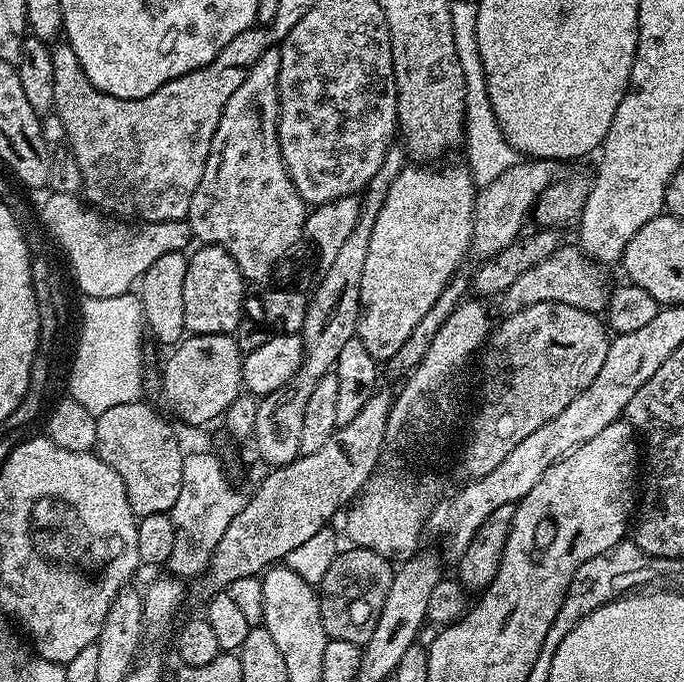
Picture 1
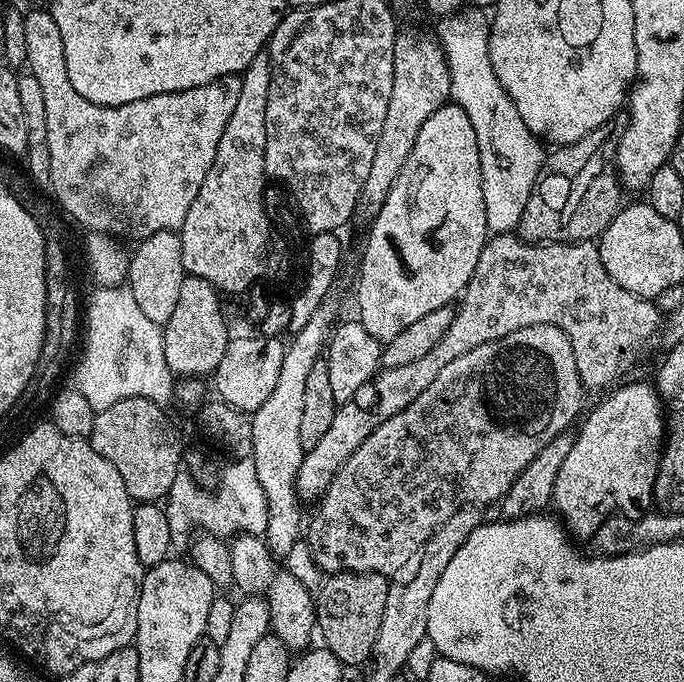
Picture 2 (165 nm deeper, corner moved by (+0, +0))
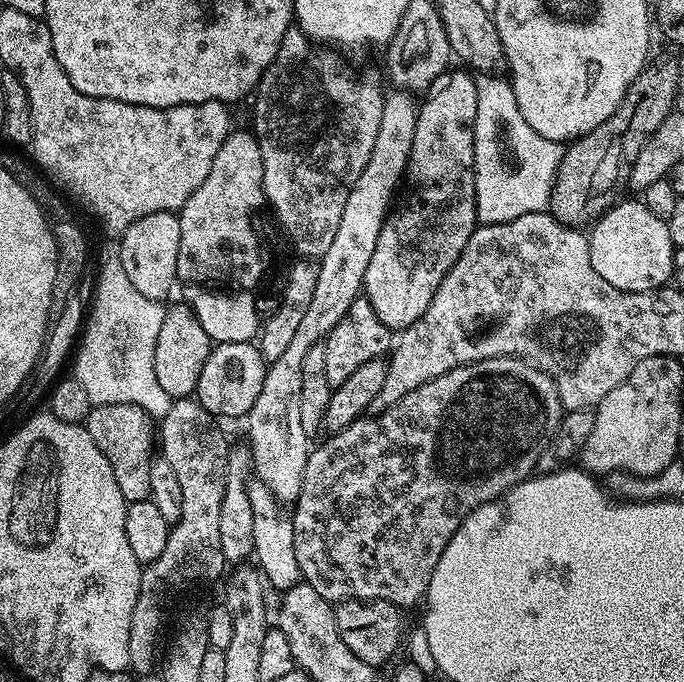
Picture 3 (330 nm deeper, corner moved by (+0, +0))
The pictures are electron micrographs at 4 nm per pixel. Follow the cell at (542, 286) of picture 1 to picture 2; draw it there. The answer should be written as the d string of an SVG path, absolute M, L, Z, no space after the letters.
M516 234L493 235L484 243L484 249L478 258L478 266L474 266L474 274L455 305L452 321L434 346L434 350L430 350L430 354L423 358L418 358L418 362L383 369L374 380L376 405L369 412L359 408L359 403L356 402L337 407L330 422L330 430L326 430L326 438L322 438L322 442L318 442L304 453L304 461L298 468L296 495L304 502L319 501L330 486L334 474L350 458L350 454L354 454L354 450L358 450L358 446L362 446L362 442L366 442L366 438L370 438L370 434L378 430L378 426L382 426L386 418L394 418L394 414L406 410L406 406L410 406L410 402L414 402L414 398L418 398L418 394L422 394L422 390L426 390L426 386L430 386L430 382L438 378L446 362L454 362L458 354L466 354L466 350L474 350L474 346L482 346L514 330L535 324L558 326L558 330L562 330L566 338L570 338L574 346L574 362L578 362L580 382L585 389L607 389L617 383L615 380L635 362L636 355L655 336L657 339L662 328L662 315L651 299L630 294L630 290L622 290L622 286L618 286L618 282L614 282L614 278L606 274L606 266L602 266L600 249L595 243L579 240L577 244L530 244Z

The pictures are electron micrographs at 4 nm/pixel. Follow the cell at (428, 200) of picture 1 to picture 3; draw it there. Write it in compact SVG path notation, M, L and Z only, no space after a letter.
M449 67L447 72L434 78L434 82L423 93L419 105L418 126L414 126L414 146L406 173L407 183L416 185L408 201L405 204L397 203L385 220L378 234L378 246L374 246L374 255L370 257L370 266L366 266L362 289L363 299L374 306L374 314L378 314L384 325L393 330L409 328L418 322L418 318L422 318L438 286L442 286L442 278L446 278L454 262L458 262L466 242L470 242L478 227L474 182L474 118L478 118L476 76L463 67Z

